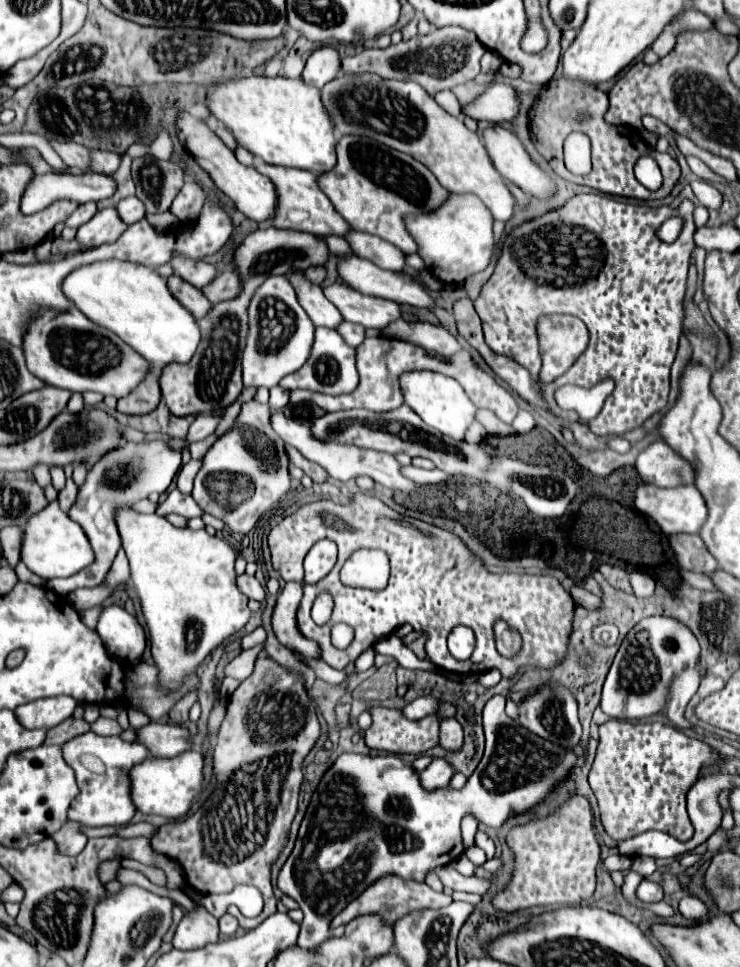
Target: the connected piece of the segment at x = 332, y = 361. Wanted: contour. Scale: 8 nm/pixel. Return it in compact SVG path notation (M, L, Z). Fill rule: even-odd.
M317 328L315 330L315 342L311 348L311 356L307 358L307 364L301 366L301 370L297 370L297 372L287 374L279 384L287 390L305 388L305 390L321 392L321 394L353 392L359 384L359 374L355 368L355 348L349 348L345 344L345 340L341 340L341 336L335 330Z

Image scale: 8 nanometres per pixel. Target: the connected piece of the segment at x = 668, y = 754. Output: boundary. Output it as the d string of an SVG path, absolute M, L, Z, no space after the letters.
M609 720L599 726L599 748L589 774L603 828L613 840L633 838L647 830L659 830L689 840L693 826L687 816L687 792L704 768L719 767L720 753L709 744L689 738L681 730L663 724L631 724Z

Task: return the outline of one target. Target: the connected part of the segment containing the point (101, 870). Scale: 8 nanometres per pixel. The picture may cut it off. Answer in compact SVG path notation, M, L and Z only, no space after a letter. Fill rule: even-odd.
M105 860L105 862L101 862L99 868L97 868L97 876L99 876L99 880L105 884L105 882L109 882L109 880L115 880L115 872L117 872L119 868L121 868L121 866L119 866L117 860Z

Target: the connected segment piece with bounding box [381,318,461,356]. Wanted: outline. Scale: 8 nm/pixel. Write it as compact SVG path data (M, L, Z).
M399 318L391 322L389 328L383 328L381 334L387 338L405 340L443 356L451 356L453 352L461 350L459 340L451 332L447 332L443 326L433 326L429 322L405 322L403 318Z

